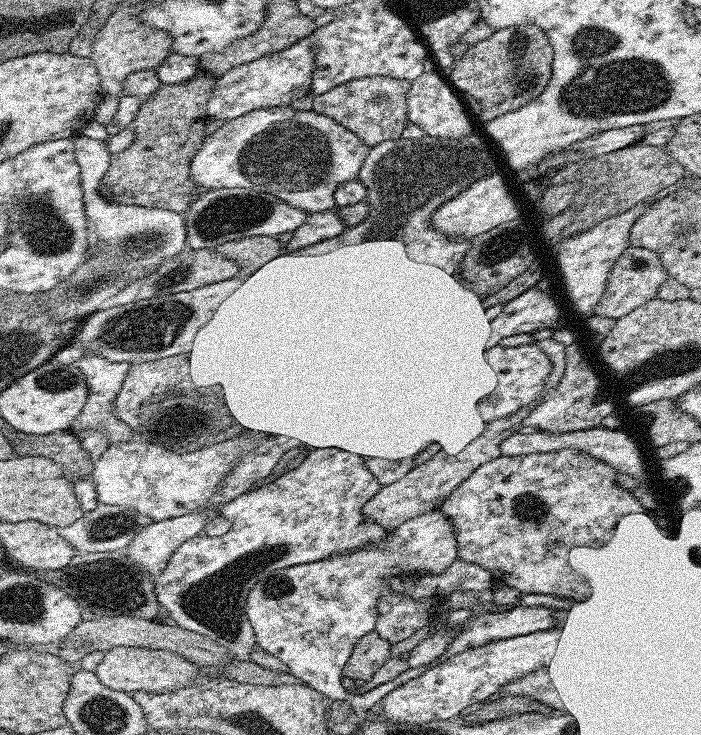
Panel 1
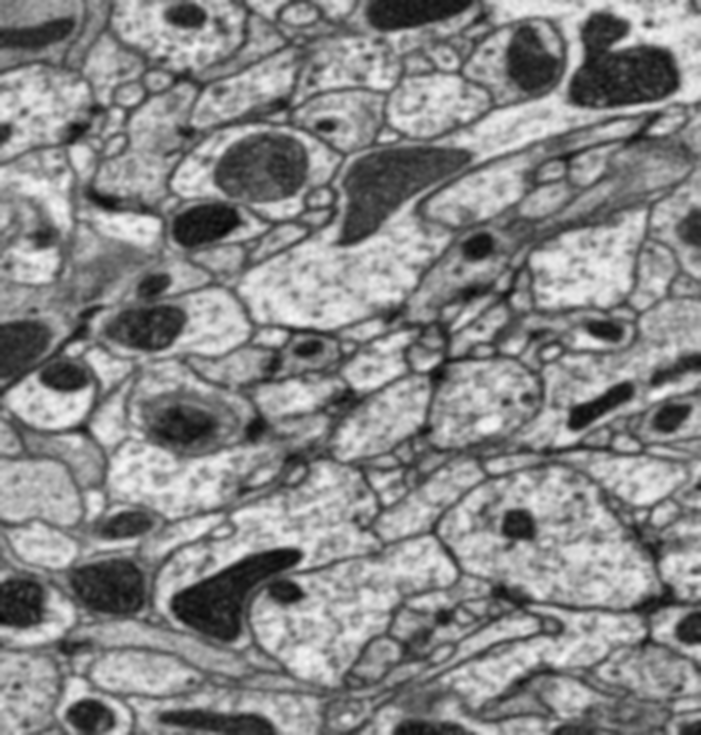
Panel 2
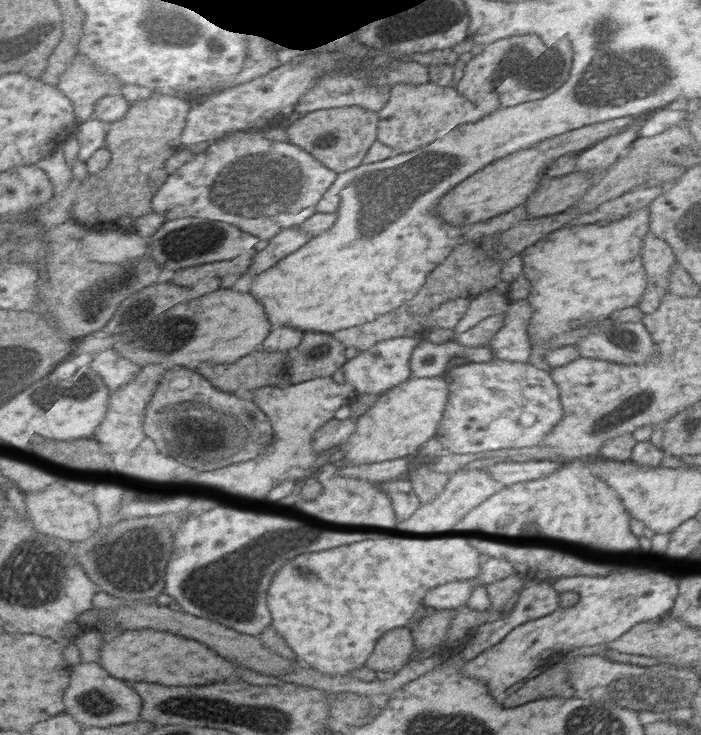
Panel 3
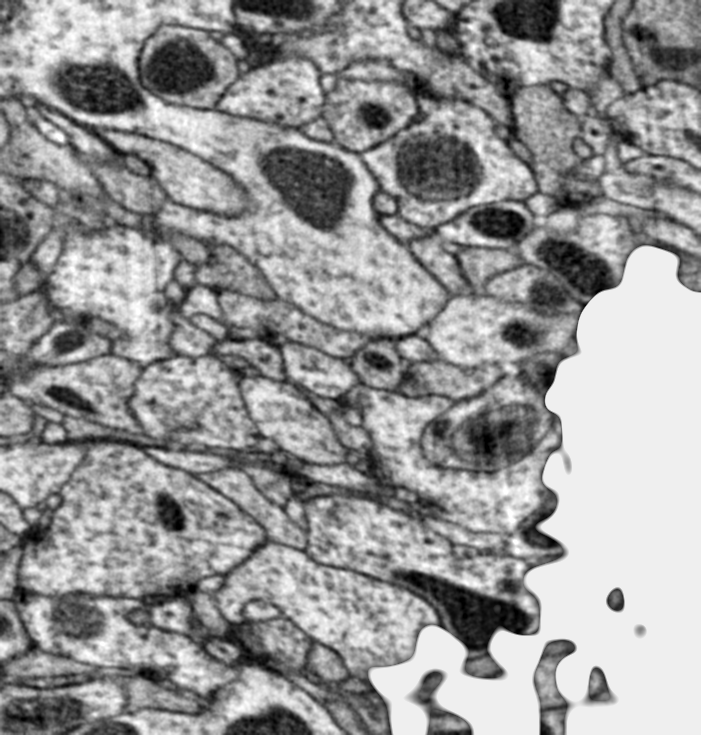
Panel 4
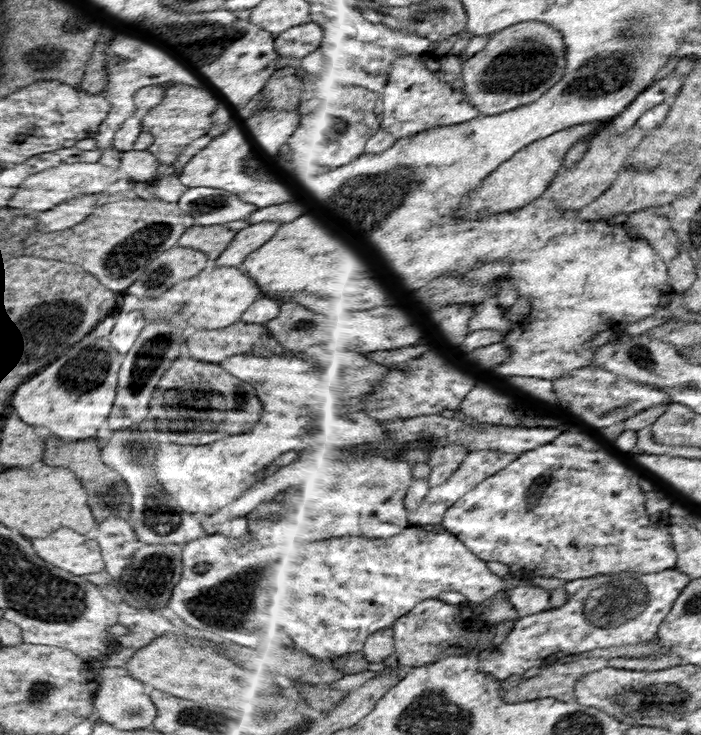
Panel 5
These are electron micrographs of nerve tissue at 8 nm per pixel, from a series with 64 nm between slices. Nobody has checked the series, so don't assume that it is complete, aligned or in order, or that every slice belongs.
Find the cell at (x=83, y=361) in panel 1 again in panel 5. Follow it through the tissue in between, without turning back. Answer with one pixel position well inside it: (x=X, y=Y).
(x=128, y=328)

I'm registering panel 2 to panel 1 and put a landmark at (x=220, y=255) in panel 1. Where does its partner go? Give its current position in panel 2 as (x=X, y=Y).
(x=197, y=262)

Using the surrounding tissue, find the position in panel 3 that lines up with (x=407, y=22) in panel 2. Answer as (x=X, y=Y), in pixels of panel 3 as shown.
(x=402, y=39)

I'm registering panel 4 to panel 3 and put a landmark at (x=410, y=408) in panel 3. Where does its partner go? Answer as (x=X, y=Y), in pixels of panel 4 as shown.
(x=288, y=410)

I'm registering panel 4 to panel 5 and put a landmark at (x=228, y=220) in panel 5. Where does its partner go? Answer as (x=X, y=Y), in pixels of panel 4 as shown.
(x=471, y=242)

